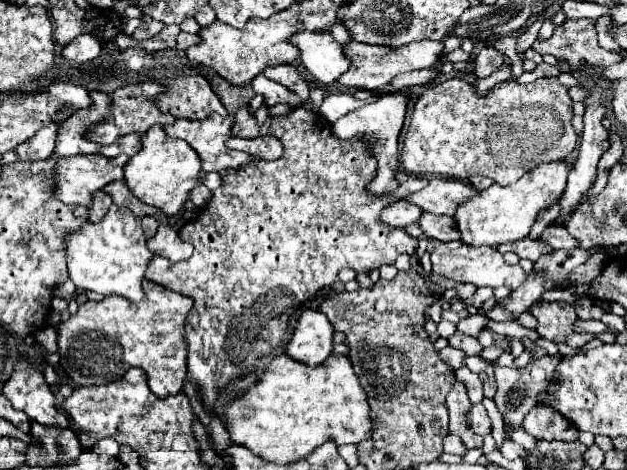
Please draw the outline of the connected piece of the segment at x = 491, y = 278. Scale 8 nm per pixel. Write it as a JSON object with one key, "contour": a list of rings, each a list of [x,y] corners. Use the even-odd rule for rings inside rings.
{"contour":[[[438,242],[432,250],[432,272],[450,278],[454,282],[468,282],[474,286],[508,286],[512,292],[518,290],[518,286],[528,278],[528,274],[518,264],[506,264],[502,254],[496,248],[490,246],[460,246],[456,250],[450,250],[446,244]]]}

